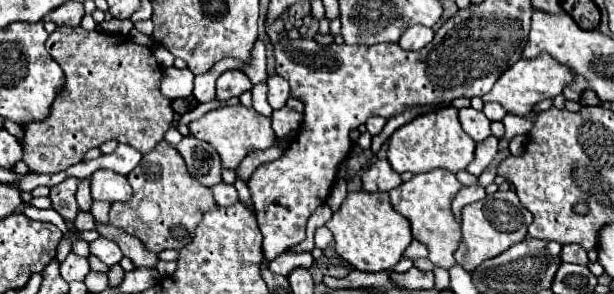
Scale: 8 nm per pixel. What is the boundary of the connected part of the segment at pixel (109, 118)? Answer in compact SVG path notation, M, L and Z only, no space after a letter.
M57 27L47 39L47 51L65 73L65 89L59 93L59 97L55 97L51 113L43 121L21 125L23 139L19 139L19 147L23 151L23 161L33 173L65 171L67 167L83 161L91 147L99 147L111 139L127 143L143 155L155 149L165 131L171 127L175 111L171 109L171 101L159 91L163 73L149 47L137 45L127 35L103 35L97 31L85 31L83 27Z

